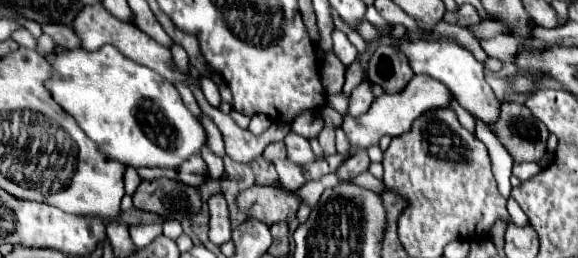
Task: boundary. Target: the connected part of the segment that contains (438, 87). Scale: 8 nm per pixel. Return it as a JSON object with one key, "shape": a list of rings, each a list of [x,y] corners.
{"shape":[[[414,75],[412,81],[408,83],[408,87],[400,95],[380,95],[374,99],[372,107],[364,115],[360,115],[356,119],[344,117],[342,129],[344,129],[352,147],[368,149],[370,145],[376,145],[384,135],[398,137],[402,133],[406,133],[412,127],[414,119],[418,119],[422,113],[436,111],[442,107],[450,107],[452,99],[454,99],[452,91],[442,81],[438,81],[430,75]]]}

